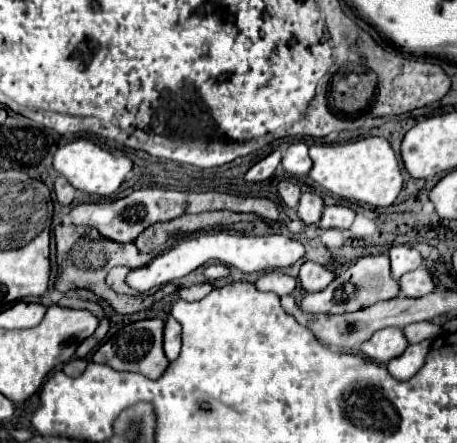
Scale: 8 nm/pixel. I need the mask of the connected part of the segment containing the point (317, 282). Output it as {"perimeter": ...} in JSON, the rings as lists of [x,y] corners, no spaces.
{"perimeter":[[[305,261],[301,265],[299,281],[301,281],[301,287],[307,293],[319,293],[319,291],[323,291],[333,279],[335,279],[335,275],[327,267],[321,267],[321,265],[311,263],[311,261]]]}

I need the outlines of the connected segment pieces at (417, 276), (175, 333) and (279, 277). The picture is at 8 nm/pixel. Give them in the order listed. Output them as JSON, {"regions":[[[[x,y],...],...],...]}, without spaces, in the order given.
{"regions":[[[[419,267],[407,275],[403,275],[399,279],[399,287],[401,287],[401,295],[405,297],[423,297],[427,293],[433,291],[433,279],[427,271],[427,267]]],[[[173,317],[165,321],[165,355],[169,361],[177,359],[181,351],[181,323]]],[[[275,271],[275,273],[263,273],[255,285],[263,293],[275,293],[275,295],[283,297],[295,289],[295,279],[285,273]]]]}

